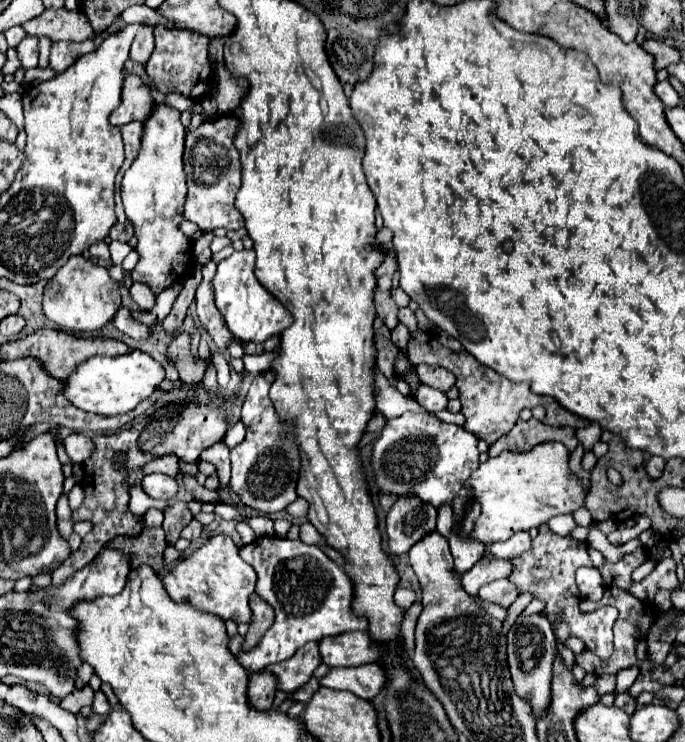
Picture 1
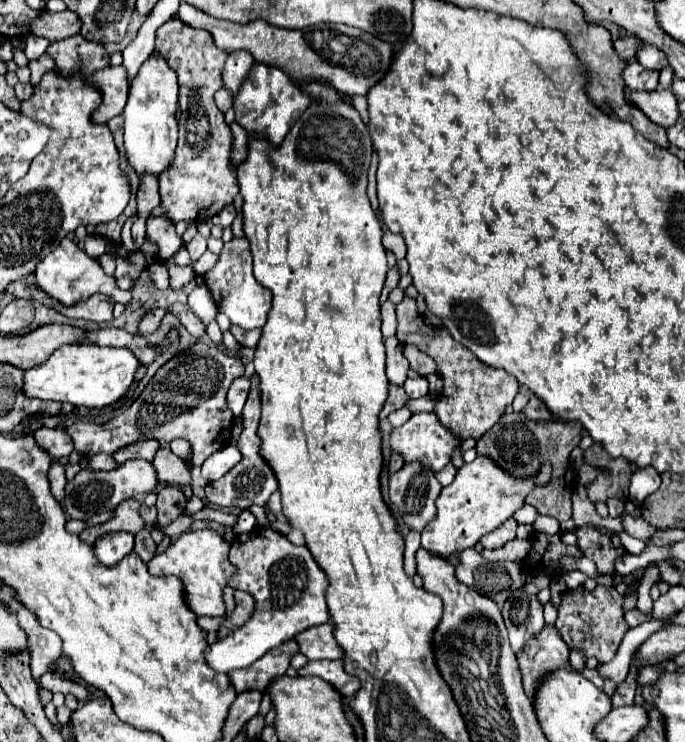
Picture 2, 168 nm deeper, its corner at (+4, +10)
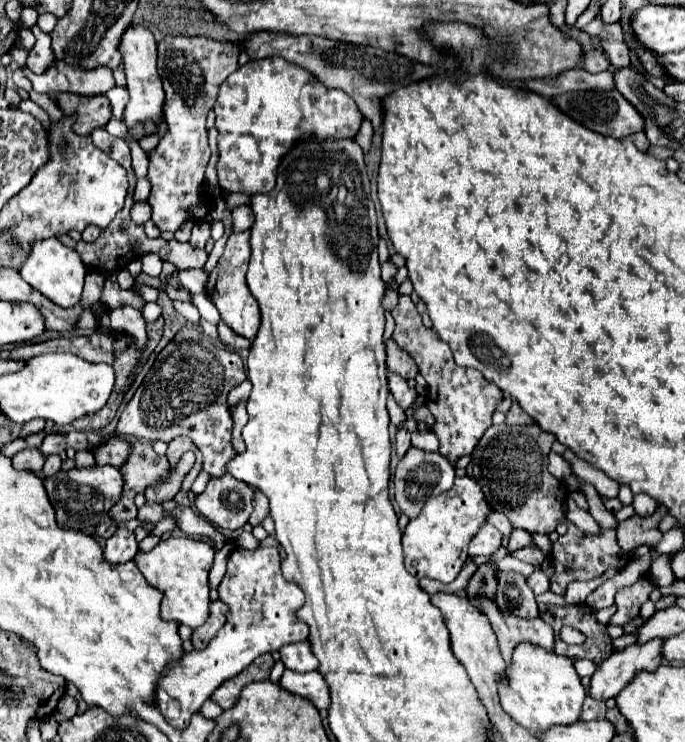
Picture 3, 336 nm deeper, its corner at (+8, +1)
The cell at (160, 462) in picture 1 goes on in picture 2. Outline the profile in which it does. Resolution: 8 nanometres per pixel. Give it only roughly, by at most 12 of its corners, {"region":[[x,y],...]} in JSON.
{"region":[[156,440],[136,442],[118,450],[114,460],[126,460],[144,458],[152,462],[160,444]]}

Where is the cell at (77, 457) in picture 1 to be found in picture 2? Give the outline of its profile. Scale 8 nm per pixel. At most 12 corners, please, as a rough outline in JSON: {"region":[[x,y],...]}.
{"region":[[38,428],[34,438],[54,460],[70,456],[64,428]]}

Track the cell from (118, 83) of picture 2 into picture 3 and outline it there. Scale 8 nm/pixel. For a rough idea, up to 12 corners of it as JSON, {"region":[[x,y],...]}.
{"region":[[58,93],[66,117],[76,115],[72,131],[90,135],[112,117],[106,95],[84,99]]}

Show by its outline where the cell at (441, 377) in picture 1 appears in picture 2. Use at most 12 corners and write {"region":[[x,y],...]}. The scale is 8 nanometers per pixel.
{"region":[[404,346],[410,368],[420,376],[436,374],[436,362],[416,346]]}

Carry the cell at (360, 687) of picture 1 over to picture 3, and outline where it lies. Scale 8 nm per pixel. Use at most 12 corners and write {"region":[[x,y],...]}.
{"region":[[284,671],[278,685],[308,699],[326,717],[330,695],[324,677]]}

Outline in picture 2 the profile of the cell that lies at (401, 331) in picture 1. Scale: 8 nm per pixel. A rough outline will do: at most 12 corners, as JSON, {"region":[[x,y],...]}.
{"region":[[388,300],[382,304],[382,334],[396,334],[396,306]]}

